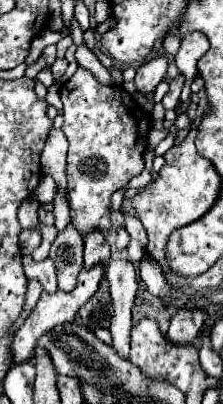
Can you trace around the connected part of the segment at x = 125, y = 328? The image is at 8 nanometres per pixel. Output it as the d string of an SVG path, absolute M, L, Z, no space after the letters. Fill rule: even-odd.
M112 259L106 269L106 279L110 283L110 295L114 301L114 315L110 323L112 333L112 347L118 351L118 355L128 357L130 343L128 335L132 329L132 307L136 301L138 281L132 261L128 259Z

